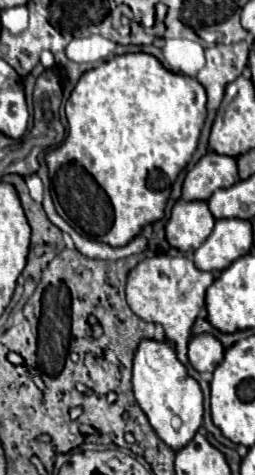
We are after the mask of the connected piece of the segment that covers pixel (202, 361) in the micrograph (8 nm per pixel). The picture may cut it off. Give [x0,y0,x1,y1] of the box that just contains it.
[188,334,224,372]

